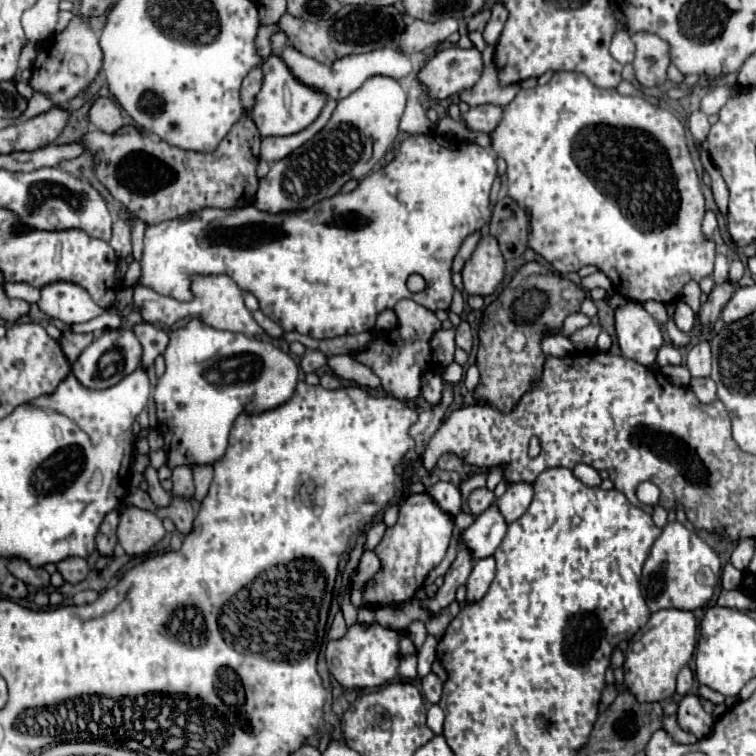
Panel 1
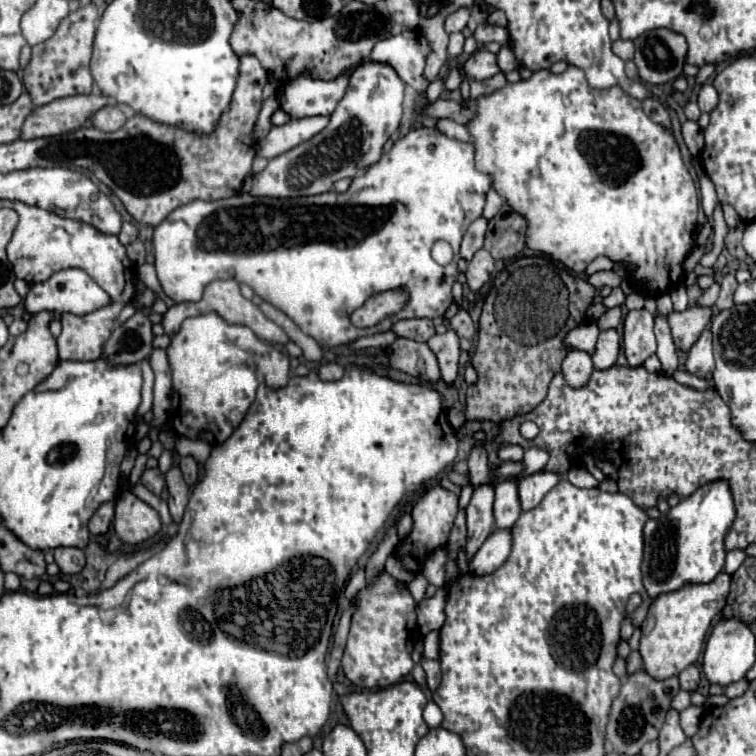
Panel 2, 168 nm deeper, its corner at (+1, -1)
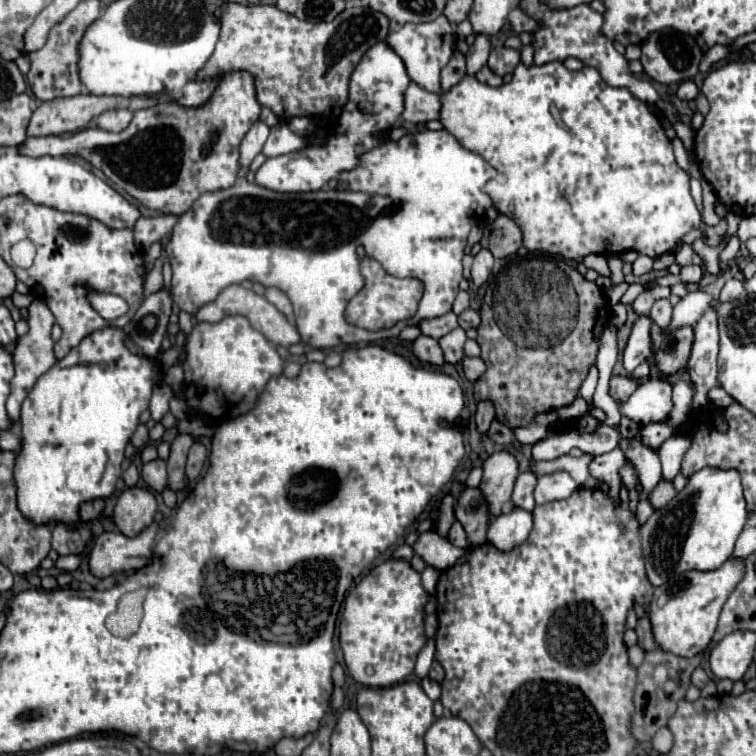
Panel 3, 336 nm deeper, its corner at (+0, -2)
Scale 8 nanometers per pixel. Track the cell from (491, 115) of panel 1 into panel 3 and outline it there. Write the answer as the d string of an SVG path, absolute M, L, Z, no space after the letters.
M414 81L404 91L404 113L402 117L410 123L426 123L438 119L440 99L436 93L430 93L416 85Z

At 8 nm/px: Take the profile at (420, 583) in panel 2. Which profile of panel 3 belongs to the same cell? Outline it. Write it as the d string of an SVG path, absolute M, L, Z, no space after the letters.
M426 567L424 571L422 571L422 585L424 585L424 589L428 591L428 593L434 593L434 589L436 589L436 581L438 581L438 569L434 569L434 567Z

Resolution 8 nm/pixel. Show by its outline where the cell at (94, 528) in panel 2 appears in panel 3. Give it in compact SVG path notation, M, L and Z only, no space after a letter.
M94 499L94 501L86 501L80 505L80 511L78 511L78 517L80 521L92 521L96 519L104 509L104 501L102 499Z

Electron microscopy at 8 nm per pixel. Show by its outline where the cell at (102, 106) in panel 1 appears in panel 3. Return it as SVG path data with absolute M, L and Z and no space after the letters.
M110 109L110 111L104 111L104 113L96 119L96 125L98 125L100 129L118 133L120 129L126 129L130 121L132 121L132 111L128 111L128 109Z

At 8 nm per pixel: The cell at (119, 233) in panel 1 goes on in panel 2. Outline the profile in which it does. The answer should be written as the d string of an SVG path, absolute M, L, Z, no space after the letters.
M123 222L121 232L119 232L119 242L123 246L127 246L127 244L131 244L135 240L135 236L137 236L137 226L133 222Z

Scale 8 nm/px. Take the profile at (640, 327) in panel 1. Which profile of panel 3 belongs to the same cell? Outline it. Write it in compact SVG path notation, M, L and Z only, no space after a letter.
M638 317L638 321L634 323L632 335L630 335L628 345L624 349L624 369L628 373L632 373L642 361L646 361L652 355L650 325L652 325L650 317Z

